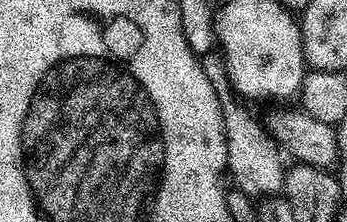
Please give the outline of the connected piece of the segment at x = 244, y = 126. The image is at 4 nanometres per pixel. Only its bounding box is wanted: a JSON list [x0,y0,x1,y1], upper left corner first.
[199,50,285,199]

